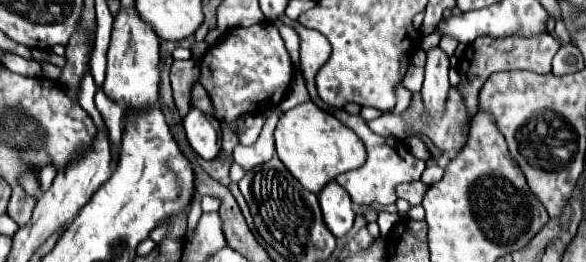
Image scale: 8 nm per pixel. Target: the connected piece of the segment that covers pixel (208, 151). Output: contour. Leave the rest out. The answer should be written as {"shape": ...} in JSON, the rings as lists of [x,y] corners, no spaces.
{"shape":[[[191,109],[183,117],[183,127],[187,133],[187,141],[193,151],[203,159],[215,159],[221,145],[219,145],[219,123],[213,115],[201,113],[199,109]]]}

